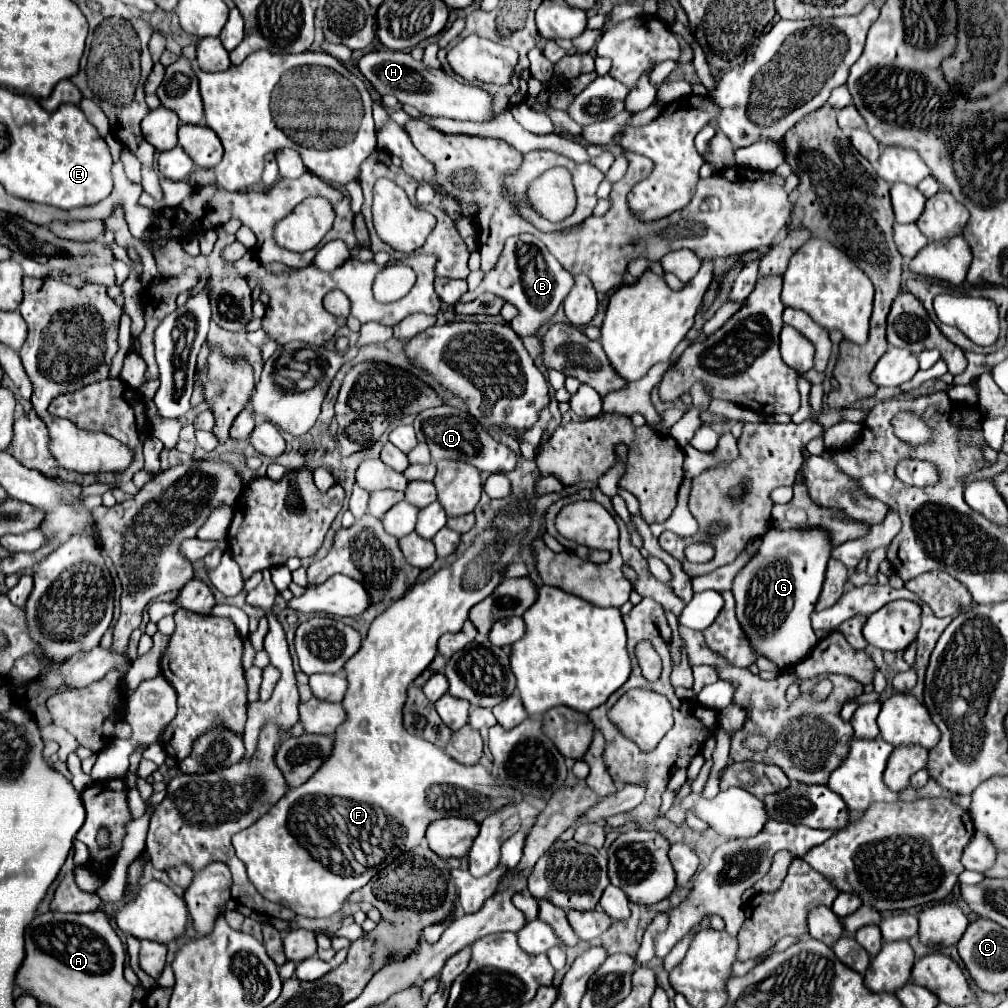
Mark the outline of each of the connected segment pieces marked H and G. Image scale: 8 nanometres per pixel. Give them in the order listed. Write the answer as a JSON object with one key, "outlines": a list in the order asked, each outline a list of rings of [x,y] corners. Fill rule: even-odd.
{"outlines":[[[[393,50],[369,52],[359,60],[359,70],[381,96],[393,94],[401,104],[415,106],[421,114],[443,116],[443,118],[461,120],[461,122],[471,120],[471,122],[483,124],[483,122],[495,120],[501,112],[509,112],[509,108],[497,112],[493,108],[493,96],[483,88],[463,84],[453,76],[445,74],[441,68],[439,70],[429,68],[421,60],[415,60],[409,52],[393,52]]],[[[767,530],[759,552],[739,570],[733,580],[733,596],[737,602],[737,620],[747,632],[755,650],[773,660],[781,670],[801,662],[817,644],[817,636],[811,628],[811,612],[825,580],[825,568],[831,554],[831,542],[823,530]]]]}

